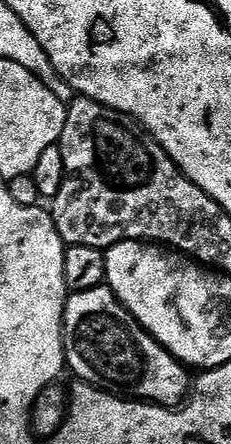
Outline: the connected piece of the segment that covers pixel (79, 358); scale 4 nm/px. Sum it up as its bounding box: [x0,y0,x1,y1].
[63,286,193,406]

